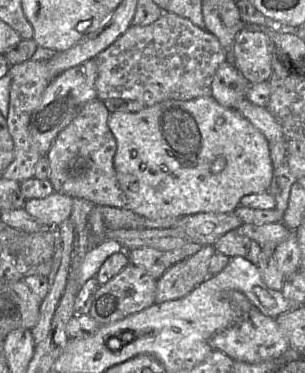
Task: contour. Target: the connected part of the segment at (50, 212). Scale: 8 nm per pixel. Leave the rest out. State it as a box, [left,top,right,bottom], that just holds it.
[23,192,72,229]

